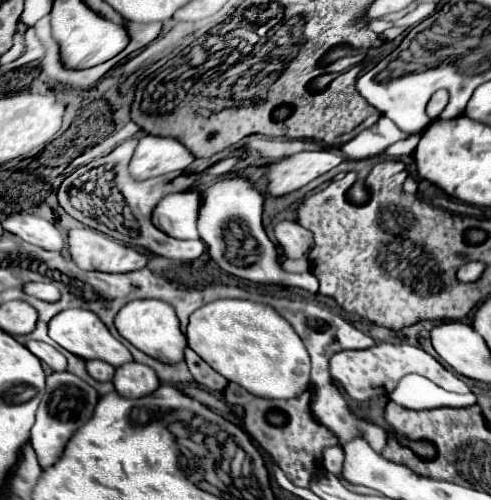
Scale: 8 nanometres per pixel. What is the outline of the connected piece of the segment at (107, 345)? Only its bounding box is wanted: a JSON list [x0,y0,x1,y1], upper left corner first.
[48,309,132,367]

